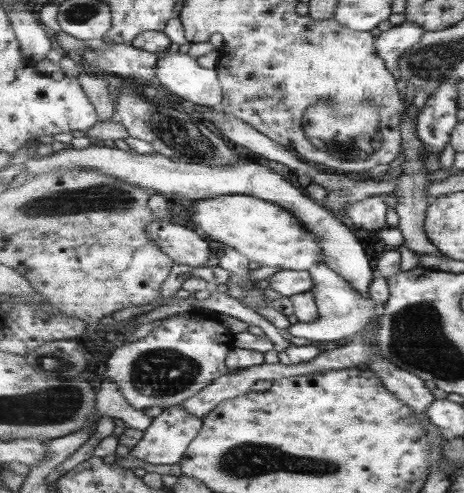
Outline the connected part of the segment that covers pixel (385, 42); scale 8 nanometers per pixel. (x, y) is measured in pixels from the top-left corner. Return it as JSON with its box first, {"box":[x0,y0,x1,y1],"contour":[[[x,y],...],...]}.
{"box":[379,21,427,74],"contour":[[[407,21],[406,24],[394,26],[388,31],[382,32],[379,37],[379,51],[387,60],[388,68],[395,74],[399,74],[402,57],[411,48],[423,42],[427,30],[418,23]]]}

